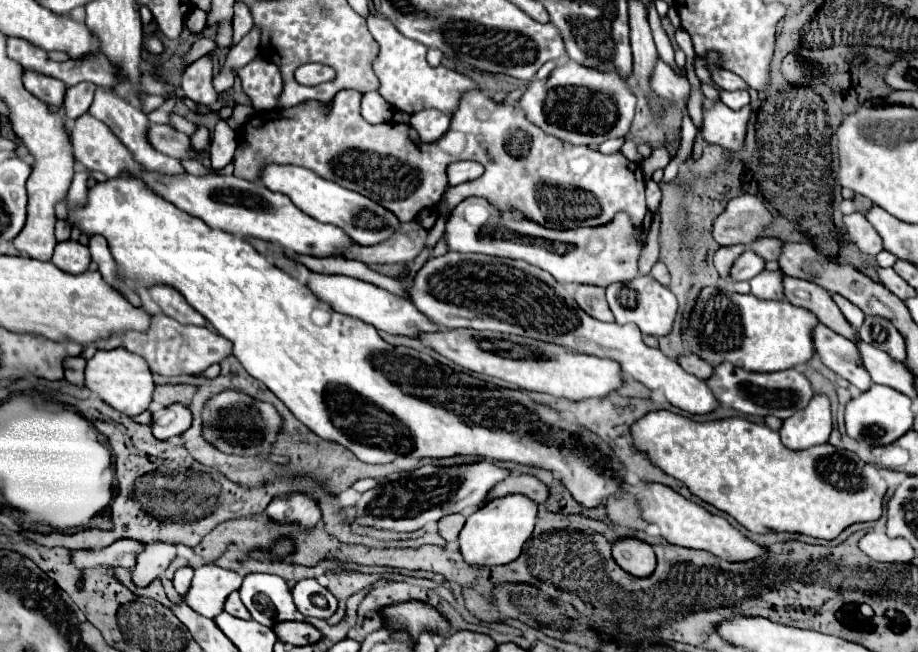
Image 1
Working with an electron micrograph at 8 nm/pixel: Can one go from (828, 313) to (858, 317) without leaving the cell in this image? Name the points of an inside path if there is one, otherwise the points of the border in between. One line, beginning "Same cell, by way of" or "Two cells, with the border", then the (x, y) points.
Two cells, with the border (831, 295), (835, 305), (842, 312), (843, 317), (858, 332)

